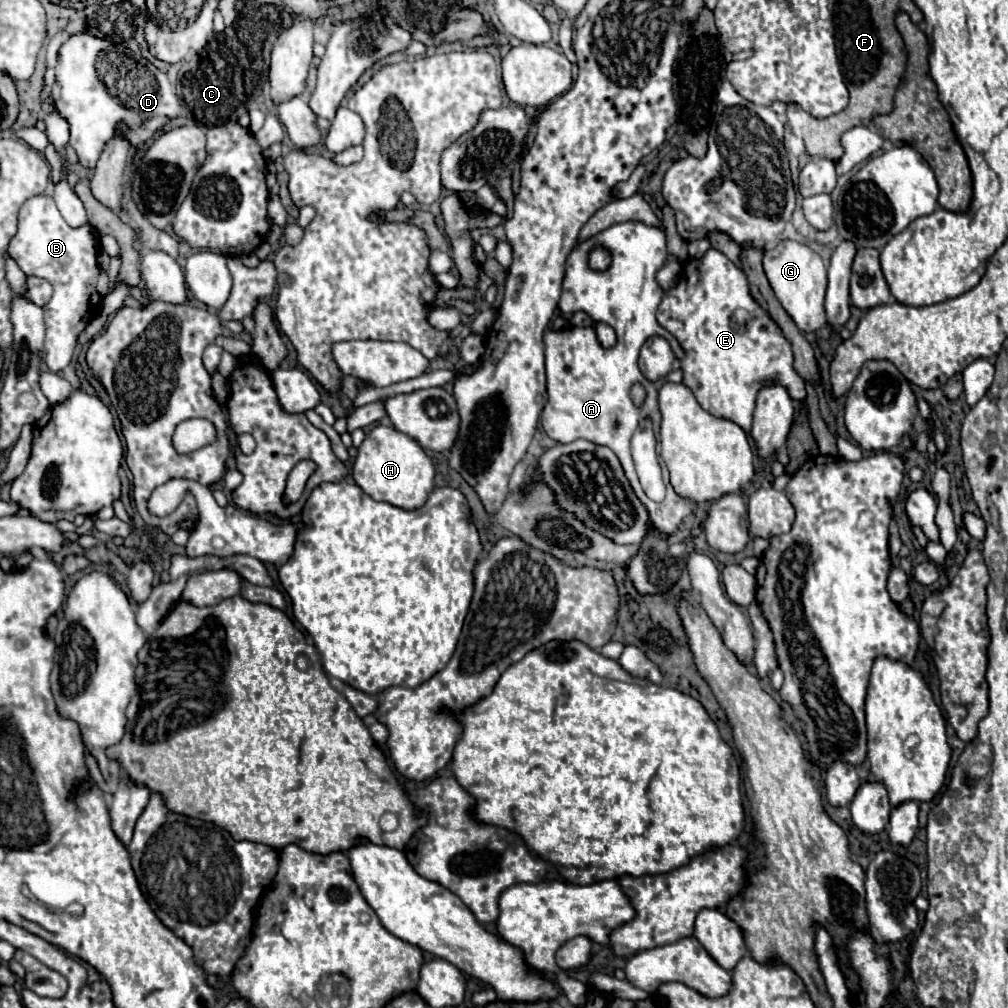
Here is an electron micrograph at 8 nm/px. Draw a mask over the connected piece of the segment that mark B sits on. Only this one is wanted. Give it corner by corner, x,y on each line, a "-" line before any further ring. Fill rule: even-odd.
44,194
34,196
34,198
26,200
24,206
20,208
18,232
8,244
8,256
12,260
16,260
16,264
20,266
20,270
26,276
40,276
40,278
48,280
54,288
54,296
44,306
44,318
46,318
44,362
50,368
50,372
60,372
70,364
72,352
74,352
74,346
78,342
80,332
86,328
86,324
92,320
92,316
98,316
98,312
100,312
102,298
96,292
96,280
98,280
98,274
100,274
100,268
98,268
98,262
96,262
96,252
98,252
98,244
96,244
94,228
90,224
86,224
82,228
70,228
64,222
64,218
60,216
60,212
58,212
58,208
56,208
56,204
50,196
44,196

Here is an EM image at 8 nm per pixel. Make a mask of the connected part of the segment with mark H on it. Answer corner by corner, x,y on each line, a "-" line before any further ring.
374,426
366,434
366,440
358,448
356,462
352,465
352,476
356,484
374,500
388,502
404,510
420,508
434,488
432,460
426,456
426,452
414,438
390,426

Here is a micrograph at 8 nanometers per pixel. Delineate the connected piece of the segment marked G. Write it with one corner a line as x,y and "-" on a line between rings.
782,240
776,244
776,248
764,252
762,264
764,264
766,278
774,290
774,296
780,300
780,304
796,322
796,326
804,332
818,330
826,322
826,312
824,312
826,266
822,258
802,242

